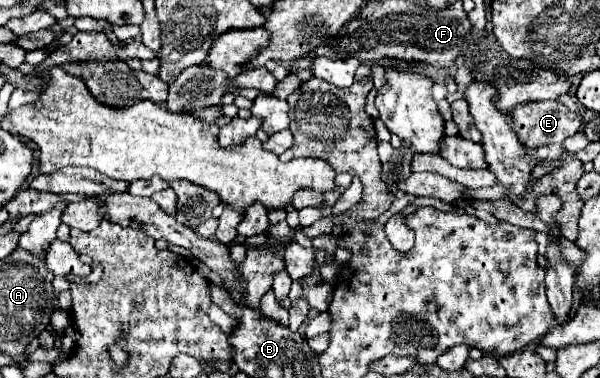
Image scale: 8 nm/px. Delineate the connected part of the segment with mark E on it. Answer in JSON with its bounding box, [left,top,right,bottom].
[509,100,583,148]

